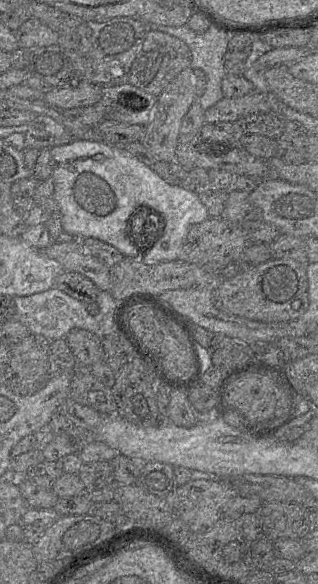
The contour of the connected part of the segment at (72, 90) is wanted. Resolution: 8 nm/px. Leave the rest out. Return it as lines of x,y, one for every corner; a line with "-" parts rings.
78,81
75,86
54,88
44,94
44,101
59,109
71,109
97,104
103,96
103,87

